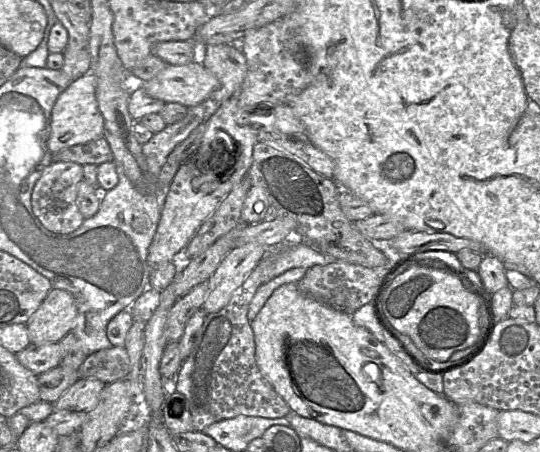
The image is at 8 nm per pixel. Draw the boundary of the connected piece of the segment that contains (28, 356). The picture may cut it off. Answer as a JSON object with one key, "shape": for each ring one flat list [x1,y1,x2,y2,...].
{"shape":[[59,343,30,344,16,357,24,367,39,375,60,365,61,347]]}

